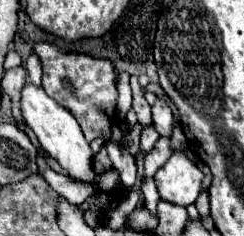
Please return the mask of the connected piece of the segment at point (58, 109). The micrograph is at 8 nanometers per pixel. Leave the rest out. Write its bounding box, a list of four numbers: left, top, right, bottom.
[21,83,95,181]

